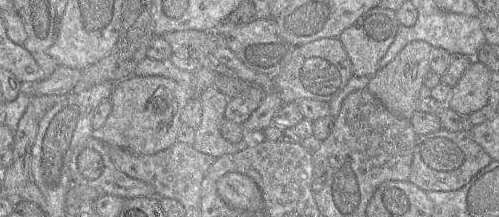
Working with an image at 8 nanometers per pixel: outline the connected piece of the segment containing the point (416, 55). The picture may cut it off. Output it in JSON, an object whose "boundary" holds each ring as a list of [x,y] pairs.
{"boundary":[[[417,40],[408,43],[385,67],[371,77],[367,89],[394,115],[411,119],[417,110],[419,92],[424,85],[424,77],[430,71],[430,55],[433,47],[423,41]]]}

